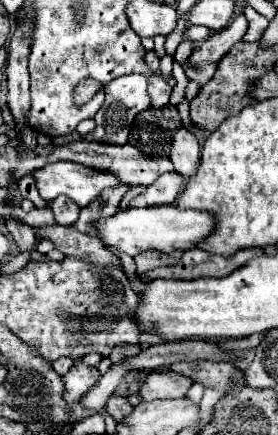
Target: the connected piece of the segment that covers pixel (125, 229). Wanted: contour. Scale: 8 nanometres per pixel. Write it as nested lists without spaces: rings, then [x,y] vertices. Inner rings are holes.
[[[152,206],[152,208],[130,208],[124,212],[120,210],[110,218],[100,218],[98,222],[94,222],[94,230],[106,248],[114,248],[130,256],[136,256],[146,250],[160,250],[168,254],[170,250],[188,250],[190,246],[198,244],[202,238],[210,234],[214,222],[216,222],[214,216],[208,212],[178,210],[176,206]]]

